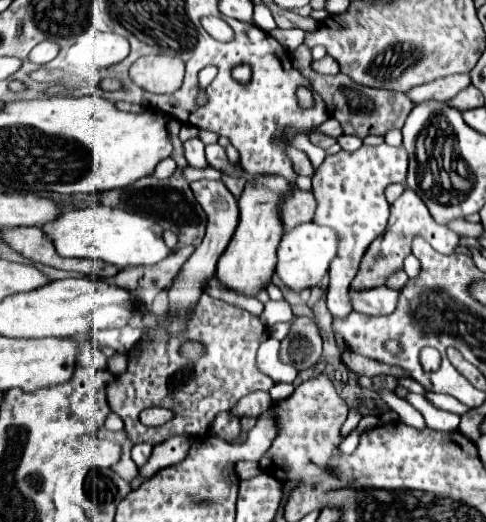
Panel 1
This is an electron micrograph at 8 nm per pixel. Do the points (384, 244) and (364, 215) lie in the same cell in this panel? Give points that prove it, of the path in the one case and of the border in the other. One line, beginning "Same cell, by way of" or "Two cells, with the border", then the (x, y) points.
Two cells, with the border (351, 291), (353, 279), (359, 270), (365, 251), (380, 234), (384, 234), (384, 230), (387, 228), (390, 217), (390, 204)

